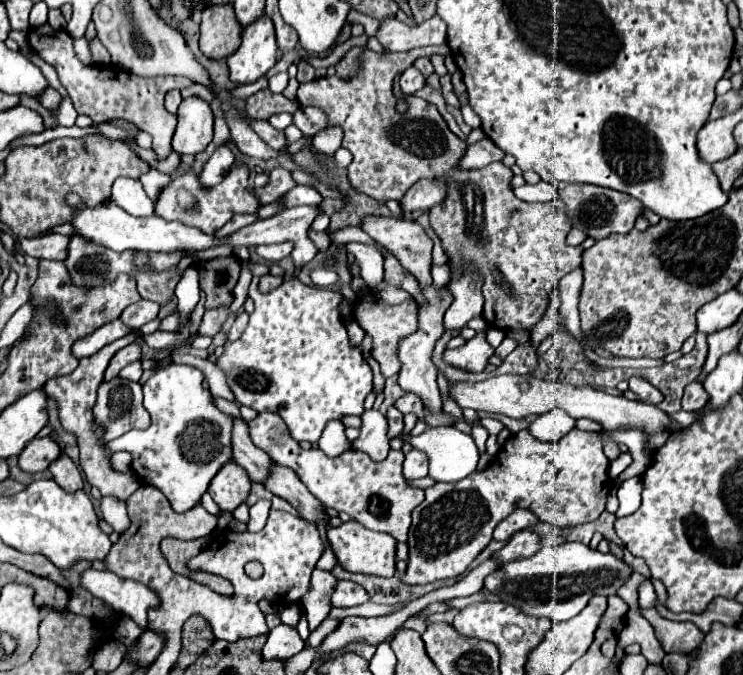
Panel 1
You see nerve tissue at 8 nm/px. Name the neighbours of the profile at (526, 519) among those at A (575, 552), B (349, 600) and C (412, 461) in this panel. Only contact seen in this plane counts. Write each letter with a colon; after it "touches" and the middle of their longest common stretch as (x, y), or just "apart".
A: apart
B: apart
C: apart

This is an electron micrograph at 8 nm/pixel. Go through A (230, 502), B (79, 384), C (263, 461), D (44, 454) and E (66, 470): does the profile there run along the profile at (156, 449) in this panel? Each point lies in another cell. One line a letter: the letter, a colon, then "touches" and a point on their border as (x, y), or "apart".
A: touches (217, 473)
B: touches (137, 477)
C: touches (231, 439)
D: apart
E: apart

